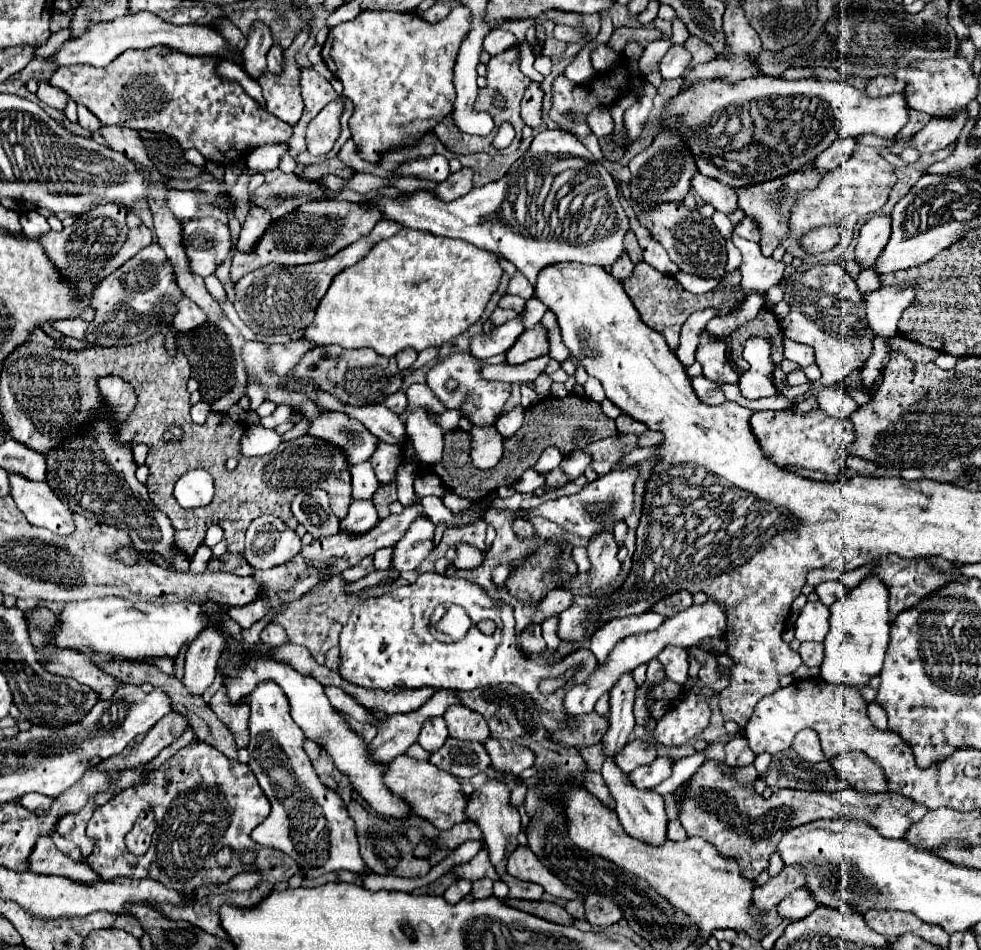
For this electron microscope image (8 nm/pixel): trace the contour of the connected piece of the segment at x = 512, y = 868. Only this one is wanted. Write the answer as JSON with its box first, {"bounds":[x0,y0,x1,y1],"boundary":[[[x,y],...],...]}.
{"bounds":[507,846,579,900],"boundary":[[[519,846],[515,852],[511,852],[511,858],[509,858],[509,864],[507,864],[507,872],[511,876],[515,876],[517,880],[523,880],[523,882],[533,882],[533,884],[539,884],[545,888],[545,892],[549,892],[551,896],[555,898],[565,898],[565,900],[571,900],[571,898],[577,898],[579,894],[575,894],[569,886],[565,886],[555,874],[549,872],[549,868],[545,868],[537,858],[535,854],[531,854],[527,848]]]}

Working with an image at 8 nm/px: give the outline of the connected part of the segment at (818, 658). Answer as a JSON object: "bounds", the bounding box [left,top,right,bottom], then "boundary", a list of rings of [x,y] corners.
{"bounds":[799,642,823,666],"boundary":[[[803,642],[799,648],[803,664],[807,666],[821,666],[823,662],[823,644],[821,642]]]}

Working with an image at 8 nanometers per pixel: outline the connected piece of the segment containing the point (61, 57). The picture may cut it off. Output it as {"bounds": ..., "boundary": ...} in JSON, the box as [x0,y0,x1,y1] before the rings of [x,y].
{"bounds":[49,12,227,68],"boundary":[[[139,12],[133,16],[121,16],[113,22],[99,22],[91,24],[87,32],[79,38],[67,40],[49,60],[53,62],[55,68],[69,66],[69,64],[89,64],[89,66],[107,66],[113,62],[119,54],[131,48],[153,48],[153,46],[169,46],[185,54],[195,54],[195,56],[207,56],[207,54],[217,54],[227,58],[227,42],[223,34],[215,34],[215,30],[207,30],[207,26],[175,26],[169,22],[163,22],[155,18],[155,14]]]}

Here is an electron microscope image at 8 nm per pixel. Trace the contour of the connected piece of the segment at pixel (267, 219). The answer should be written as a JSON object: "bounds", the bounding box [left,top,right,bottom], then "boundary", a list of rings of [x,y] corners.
{"bounds":[237,202,271,252],"boundary":[[[255,202],[249,204],[251,210],[247,214],[247,220],[245,224],[241,226],[241,234],[239,234],[239,240],[237,240],[237,250],[241,252],[249,252],[251,246],[257,246],[257,242],[261,240],[261,236],[265,234],[265,230],[269,228],[271,224],[271,214],[267,210],[263,210],[261,206],[257,206]]]}

